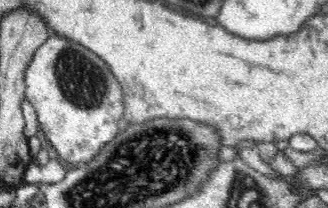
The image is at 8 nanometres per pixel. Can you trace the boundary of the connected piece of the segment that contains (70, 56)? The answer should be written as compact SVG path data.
M54 33L26 69L26 97L38 113L44 135L68 163L88 165L122 133L120 121L126 119L122 83L96 53Z

